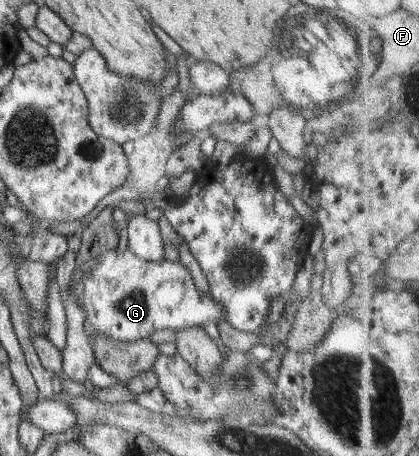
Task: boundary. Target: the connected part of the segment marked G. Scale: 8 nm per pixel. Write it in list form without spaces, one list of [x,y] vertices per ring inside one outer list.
[[[118,248],[106,250],[97,256],[97,264],[87,272],[87,276],[83,275],[77,284],[69,284],[67,289],[79,297],[79,303],[85,309],[83,324],[88,338],[93,333],[103,333],[111,339],[135,341],[147,339],[155,330],[163,328],[179,331],[185,327],[202,327],[207,321],[227,320],[223,306],[213,300],[210,292],[203,293],[195,288],[189,269],[179,260],[148,261],[135,256],[129,248],[124,251]]]

